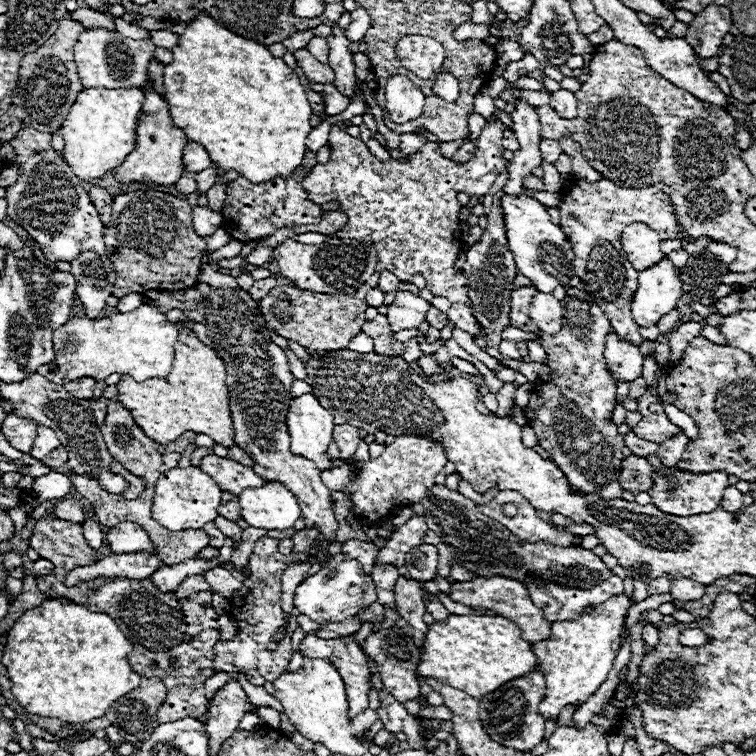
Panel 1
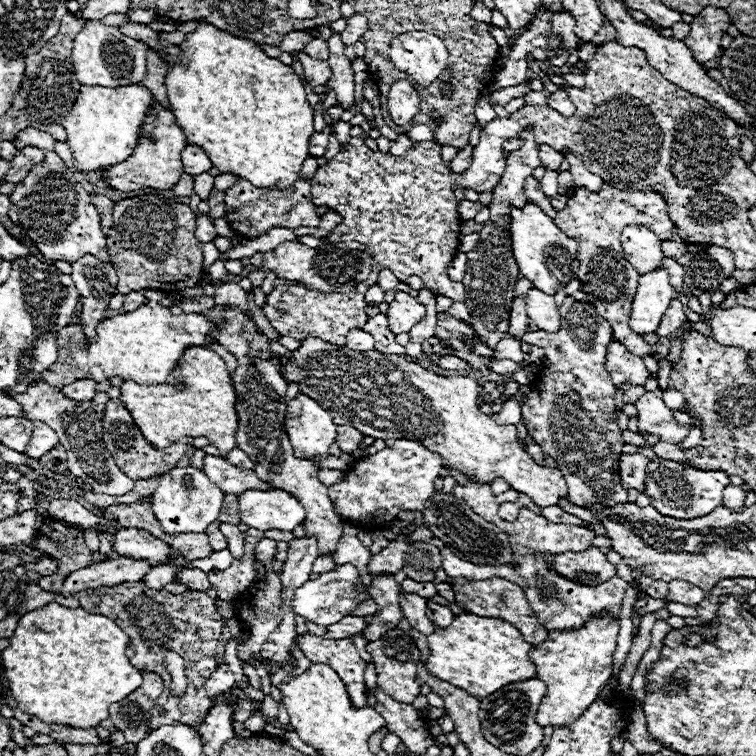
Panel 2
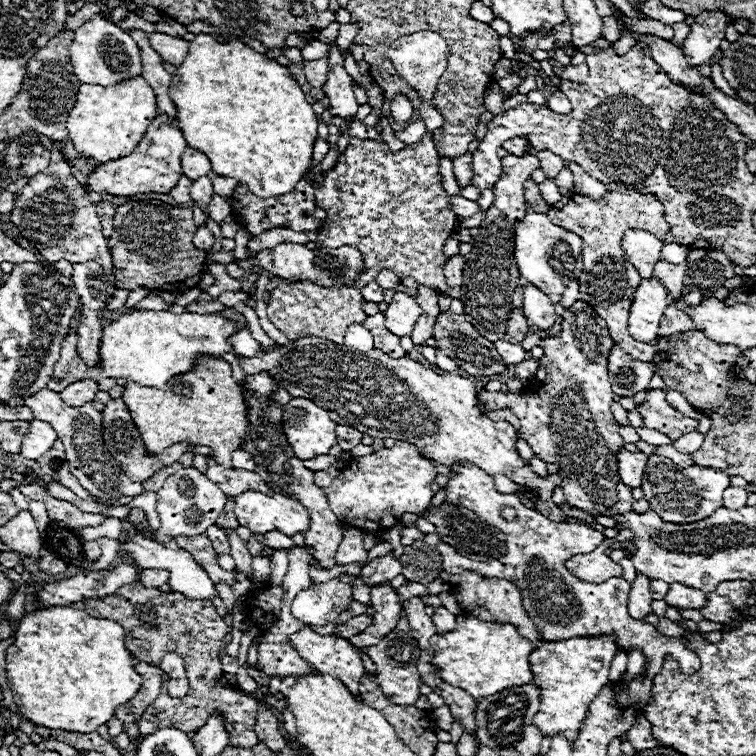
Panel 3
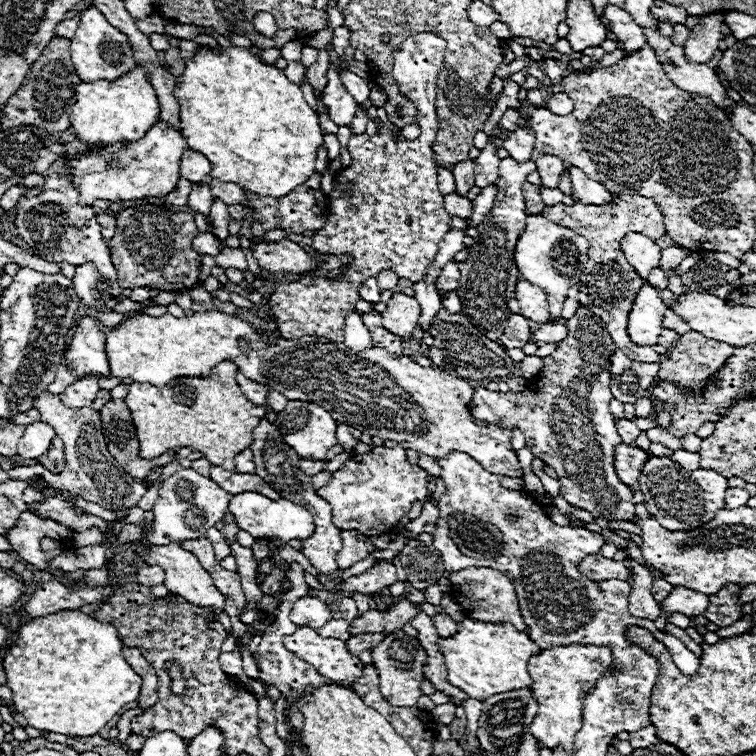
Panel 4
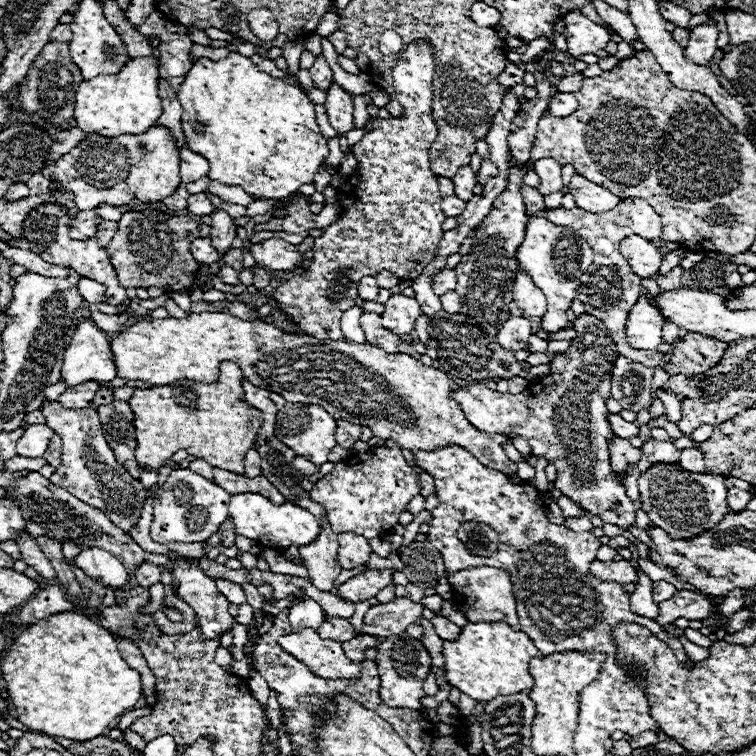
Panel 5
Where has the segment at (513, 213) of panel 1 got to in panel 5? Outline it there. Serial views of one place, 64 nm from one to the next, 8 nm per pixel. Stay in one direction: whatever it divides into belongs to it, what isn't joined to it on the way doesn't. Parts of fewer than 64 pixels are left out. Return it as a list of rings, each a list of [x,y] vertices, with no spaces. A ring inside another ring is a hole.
[[[530,216],[526,224],[526,236],[520,248],[516,250],[516,260],[520,268],[532,280],[536,280],[536,286],[546,294],[548,308],[546,308],[544,320],[540,322],[540,326],[550,332],[568,328],[570,320],[566,318],[566,308],[570,306],[574,298],[574,290],[580,286],[580,276],[586,272],[586,268],[592,262],[590,244],[582,236],[578,236],[574,228],[556,226],[542,216]]]

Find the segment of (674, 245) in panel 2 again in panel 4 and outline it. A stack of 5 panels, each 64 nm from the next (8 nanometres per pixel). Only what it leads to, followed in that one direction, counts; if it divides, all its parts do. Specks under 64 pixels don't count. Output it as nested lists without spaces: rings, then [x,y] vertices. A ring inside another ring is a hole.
[[[668,246],[662,250],[662,260],[660,260],[660,266],[664,268],[670,268],[670,266],[676,266],[682,262],[682,258],[690,256],[690,250],[688,248],[682,248],[682,246]]]

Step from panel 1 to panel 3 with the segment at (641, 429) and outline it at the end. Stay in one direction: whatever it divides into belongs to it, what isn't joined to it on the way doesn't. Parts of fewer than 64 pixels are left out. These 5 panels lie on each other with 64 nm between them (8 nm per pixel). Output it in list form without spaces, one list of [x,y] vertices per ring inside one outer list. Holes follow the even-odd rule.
[[[658,388],[646,394],[646,400],[638,406],[638,412],[642,414],[644,428],[658,430],[668,438],[672,438],[672,442],[676,442],[684,434],[694,432],[698,428],[696,420],[686,418],[674,408],[670,408],[664,398],[664,390],[658,390]]]

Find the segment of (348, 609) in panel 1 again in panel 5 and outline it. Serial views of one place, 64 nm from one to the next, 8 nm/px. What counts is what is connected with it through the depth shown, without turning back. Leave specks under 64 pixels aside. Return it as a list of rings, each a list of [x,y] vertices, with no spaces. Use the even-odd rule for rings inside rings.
[[[308,598],[308,600],[304,600],[304,602],[290,608],[288,620],[290,620],[290,626],[292,626],[294,632],[304,630],[304,628],[318,630],[322,626],[322,622],[326,620],[326,614],[324,614],[324,610],[320,608],[318,602]]]

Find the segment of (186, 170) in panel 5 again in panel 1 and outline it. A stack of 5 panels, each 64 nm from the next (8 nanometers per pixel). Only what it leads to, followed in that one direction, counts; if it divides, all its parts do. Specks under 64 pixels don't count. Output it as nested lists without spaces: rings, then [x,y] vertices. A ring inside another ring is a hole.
[[[188,142],[186,148],[184,148],[184,166],[190,170],[190,172],[200,172],[204,168],[208,168],[212,160],[208,158],[208,152],[202,144],[198,142]]]

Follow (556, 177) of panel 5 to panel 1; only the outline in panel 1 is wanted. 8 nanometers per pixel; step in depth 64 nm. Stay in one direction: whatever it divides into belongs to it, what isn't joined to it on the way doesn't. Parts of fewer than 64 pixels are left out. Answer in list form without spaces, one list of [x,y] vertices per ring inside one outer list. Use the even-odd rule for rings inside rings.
[[[542,140],[542,142],[540,142],[540,150],[542,150],[542,158],[548,160],[548,162],[552,162],[552,164],[554,164],[554,162],[558,160],[558,156],[562,154],[558,142],[554,142],[554,140]]]

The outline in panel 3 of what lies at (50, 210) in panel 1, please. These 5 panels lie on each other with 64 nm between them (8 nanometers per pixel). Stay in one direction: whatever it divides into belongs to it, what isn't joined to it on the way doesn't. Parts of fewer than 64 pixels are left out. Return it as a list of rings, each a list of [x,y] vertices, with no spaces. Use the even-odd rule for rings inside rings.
[[[38,136],[36,140],[50,150],[50,164],[42,172],[34,174],[28,184],[16,192],[14,208],[10,214],[12,224],[38,248],[38,252],[50,264],[58,260],[68,260],[72,264],[80,260],[96,260],[98,264],[104,264],[104,268],[112,270],[110,250],[106,246],[106,238],[102,236],[96,206],[72,176],[68,162],[54,146],[54,142],[46,136]]]

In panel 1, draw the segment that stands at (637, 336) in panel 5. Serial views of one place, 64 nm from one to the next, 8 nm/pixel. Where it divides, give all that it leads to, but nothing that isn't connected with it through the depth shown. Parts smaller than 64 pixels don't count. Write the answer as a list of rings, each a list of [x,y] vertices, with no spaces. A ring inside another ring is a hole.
[[[662,258],[652,268],[638,276],[638,290],[632,300],[632,316],[638,326],[656,324],[666,312],[674,310],[682,296],[682,282],[678,268]]]

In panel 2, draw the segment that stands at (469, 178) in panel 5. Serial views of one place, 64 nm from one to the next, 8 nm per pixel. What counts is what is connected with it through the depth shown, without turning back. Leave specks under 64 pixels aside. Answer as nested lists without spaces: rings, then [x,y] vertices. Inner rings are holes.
[[[466,144],[466,146],[452,158],[452,168],[454,168],[456,172],[464,172],[464,170],[468,168],[470,158],[472,158],[472,150],[474,150],[474,146]]]

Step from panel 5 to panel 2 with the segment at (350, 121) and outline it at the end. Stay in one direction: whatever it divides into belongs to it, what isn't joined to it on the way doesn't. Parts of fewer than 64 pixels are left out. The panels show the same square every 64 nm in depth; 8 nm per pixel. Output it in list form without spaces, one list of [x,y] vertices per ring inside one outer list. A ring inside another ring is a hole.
[[[334,32],[332,38],[328,38],[330,46],[330,58],[328,64],[332,68],[332,80],[328,80],[328,88],[336,94],[336,100],[346,108],[354,106],[354,70],[352,60],[344,56],[346,44],[342,42],[340,34]]]

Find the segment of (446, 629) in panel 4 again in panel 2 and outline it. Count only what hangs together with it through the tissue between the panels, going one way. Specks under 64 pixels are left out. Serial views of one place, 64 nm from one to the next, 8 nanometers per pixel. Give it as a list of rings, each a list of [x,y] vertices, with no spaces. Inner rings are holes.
[[[428,602],[428,608],[434,612],[434,624],[440,626],[440,628],[446,628],[448,624],[452,624],[452,612],[442,606],[442,604],[436,604],[436,602]]]

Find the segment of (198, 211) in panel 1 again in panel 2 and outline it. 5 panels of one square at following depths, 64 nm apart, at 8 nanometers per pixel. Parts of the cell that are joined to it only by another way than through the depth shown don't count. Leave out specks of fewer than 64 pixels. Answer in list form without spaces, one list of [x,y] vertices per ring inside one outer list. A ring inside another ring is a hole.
[[[196,212],[196,236],[200,242],[212,242],[216,238],[214,220],[210,216],[202,216],[202,212]]]

